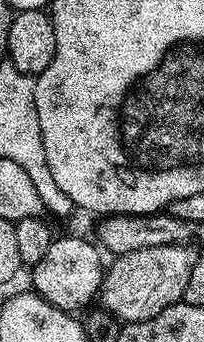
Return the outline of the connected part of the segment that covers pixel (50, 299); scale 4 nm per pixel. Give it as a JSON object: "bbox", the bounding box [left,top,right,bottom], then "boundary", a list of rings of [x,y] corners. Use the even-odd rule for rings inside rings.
{"bbox":[31,236,106,314],"boundary":[[[57,236],[50,243],[50,251],[46,251],[46,256],[31,266],[31,288],[46,303],[58,307],[63,313],[75,314],[76,309],[90,304],[100,292],[106,270],[106,261],[100,258],[101,250],[93,245],[80,237]]]}

